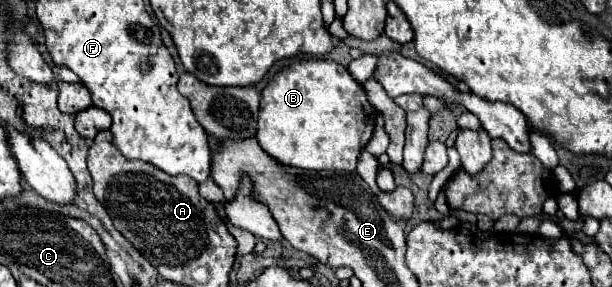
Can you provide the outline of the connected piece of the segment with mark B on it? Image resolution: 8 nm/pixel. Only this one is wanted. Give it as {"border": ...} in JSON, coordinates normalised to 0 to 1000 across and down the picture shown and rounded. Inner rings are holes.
{"border":[[[487,209],[487,216],[477,216],[474,230],[467,230],[464,244],[458,244],[458,251],[435,293],[435,307],[428,314],[428,334],[425,334],[425,390],[422,390],[422,467],[418,467],[418,481],[422,481],[425,509],[428,509],[441,544],[451,544],[451,557],[461,564],[461,571],[484,578],[484,585],[497,585],[497,592],[565,592],[565,599],[578,599],[578,592],[582,592],[585,544],[588,544],[592,516],[598,509],[598,488],[605,488],[605,474],[608,474],[611,418],[614,418],[614,383],[611,383],[611,369],[601,355],[595,307],[569,258],[569,244],[565,244],[559,223],[552,223],[552,216],[546,216],[546,209]]]}

